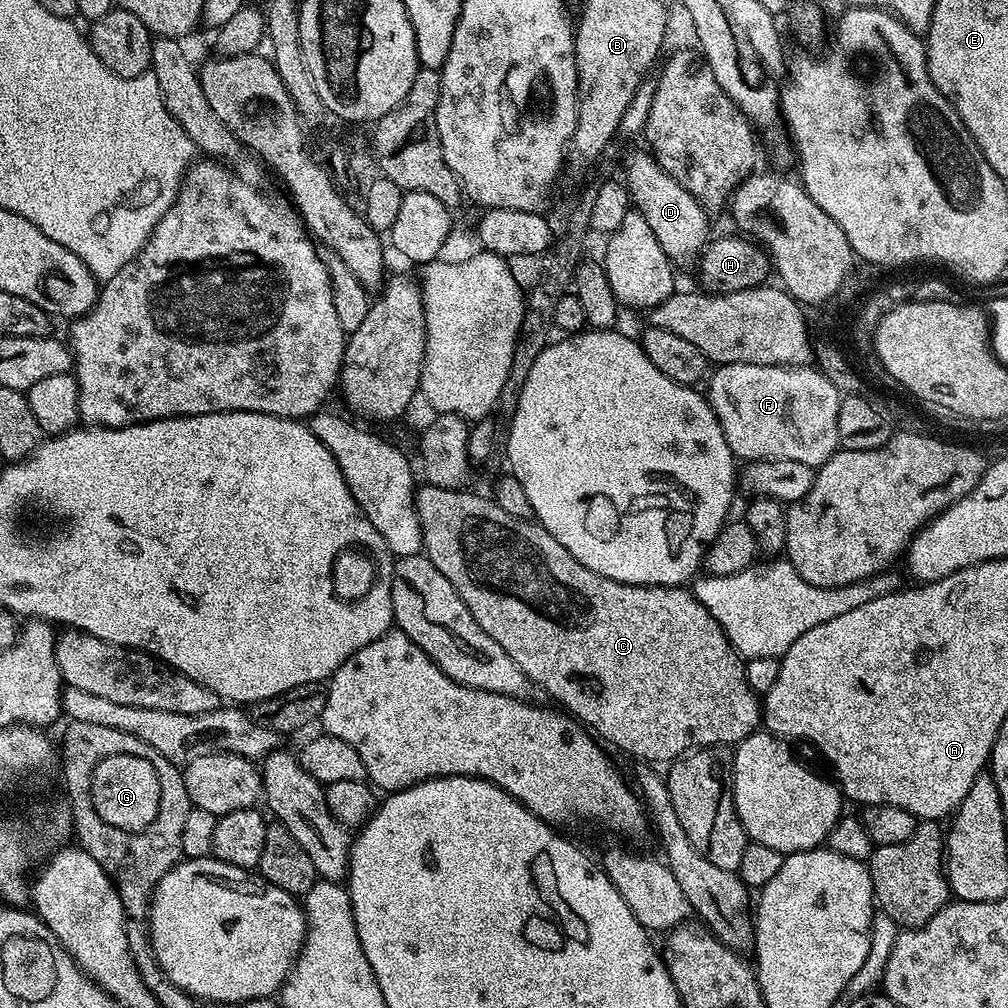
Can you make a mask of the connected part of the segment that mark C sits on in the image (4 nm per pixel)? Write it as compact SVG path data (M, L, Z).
M429 483L417 487L416 513L422 526L423 555L427 556L430 562L434 562L434 566L438 566L442 574L446 574L450 586L458 590L458 598L462 598L470 614L474 614L474 622L478 622L478 626L482 626L482 630L490 634L490 638L494 638L494 642L498 642L498 646L502 646L502 650L506 650L506 654L510 654L514 662L518 662L522 674L526 674L539 688L544 689L551 699L553 696L565 713L573 712L582 723L589 724L584 726L589 729L597 728L592 730L598 733L599 739L605 745L613 744L614 747L644 760L640 762L679 760L685 752L691 752L694 746L697 748L735 746L761 727L762 704L757 692L750 690L750 684L746 682L745 661L726 638L718 622L714 622L710 612L702 606L702 602L698 602L692 591L684 586L675 588L623 584L614 582L614 578L594 574L594 570L582 566L582 562L578 562L578 558L574 558L574 554L570 554L570 550L566 550L566 546L562 546L562 542L554 539L538 522L514 517L513 514L502 510L502 507L487 495L479 496L476 492L468 491L439 488Z

